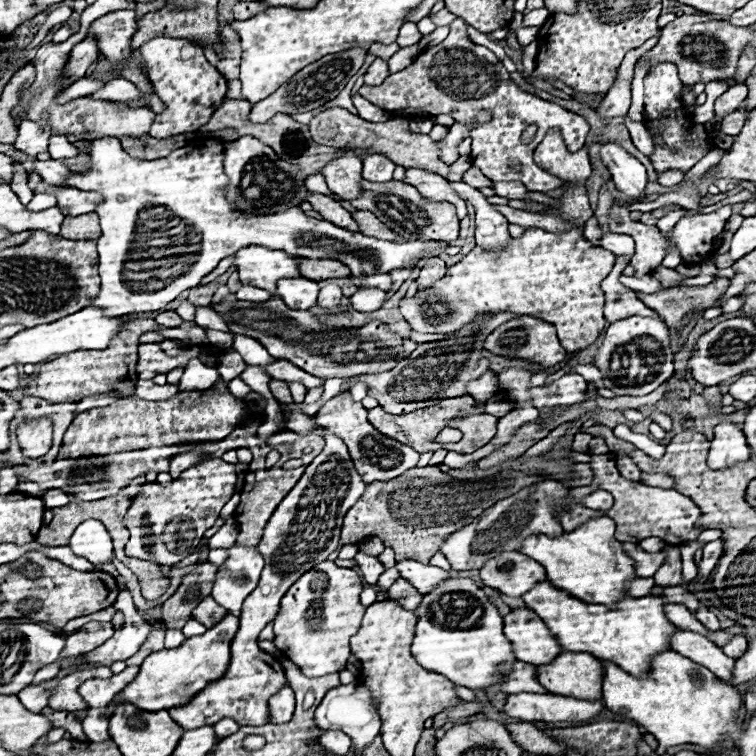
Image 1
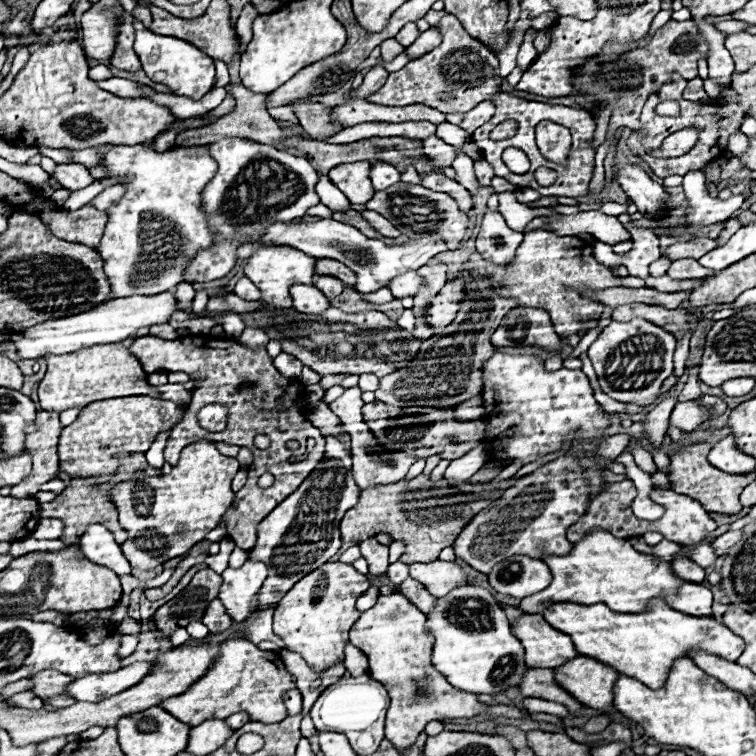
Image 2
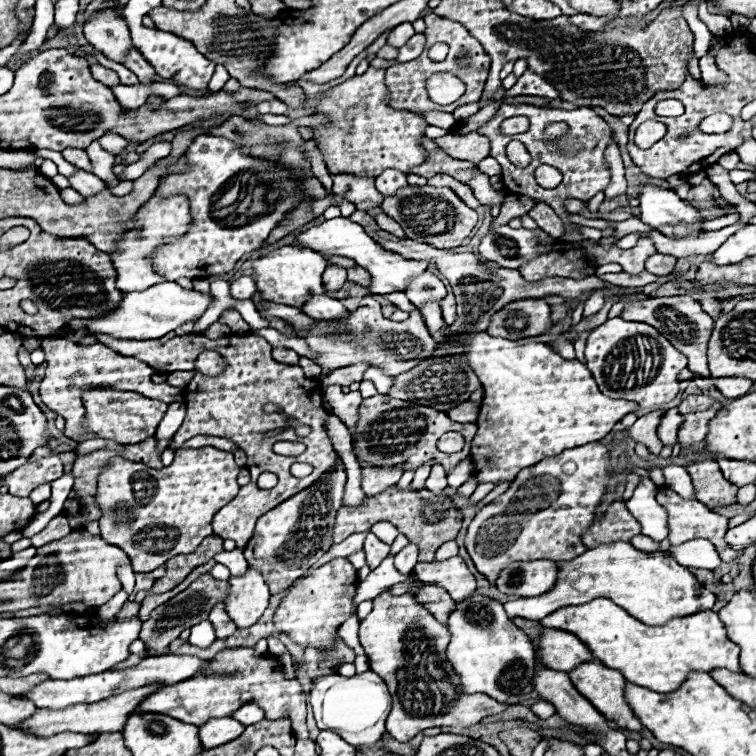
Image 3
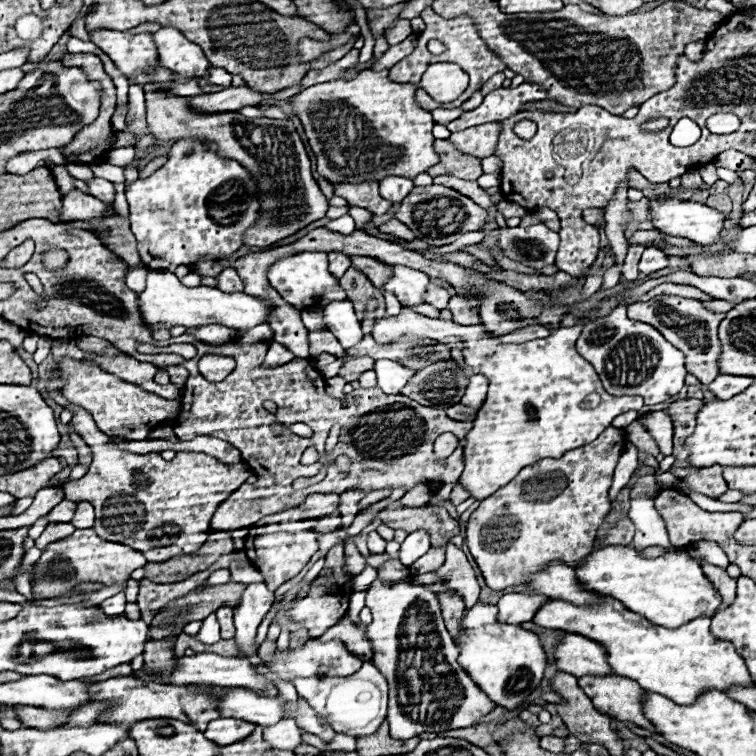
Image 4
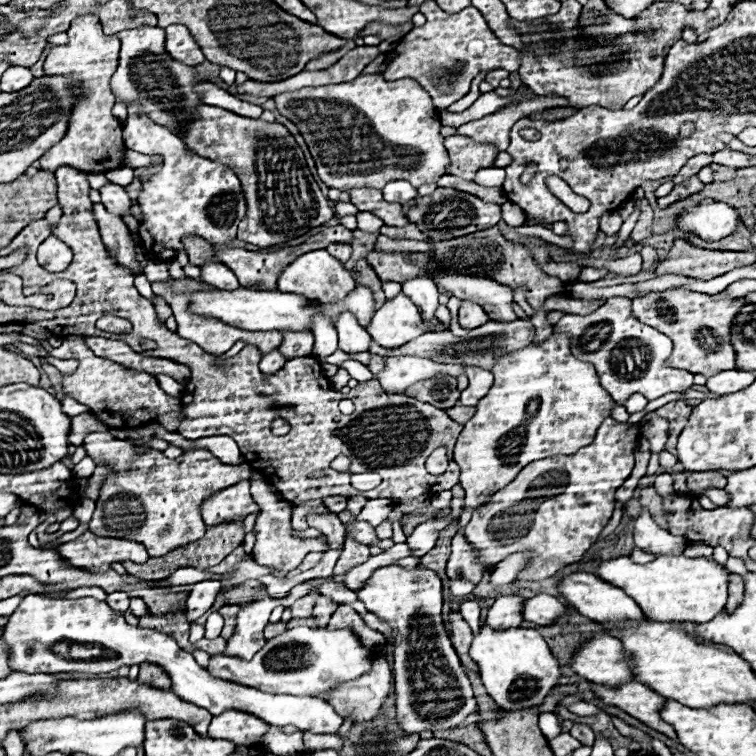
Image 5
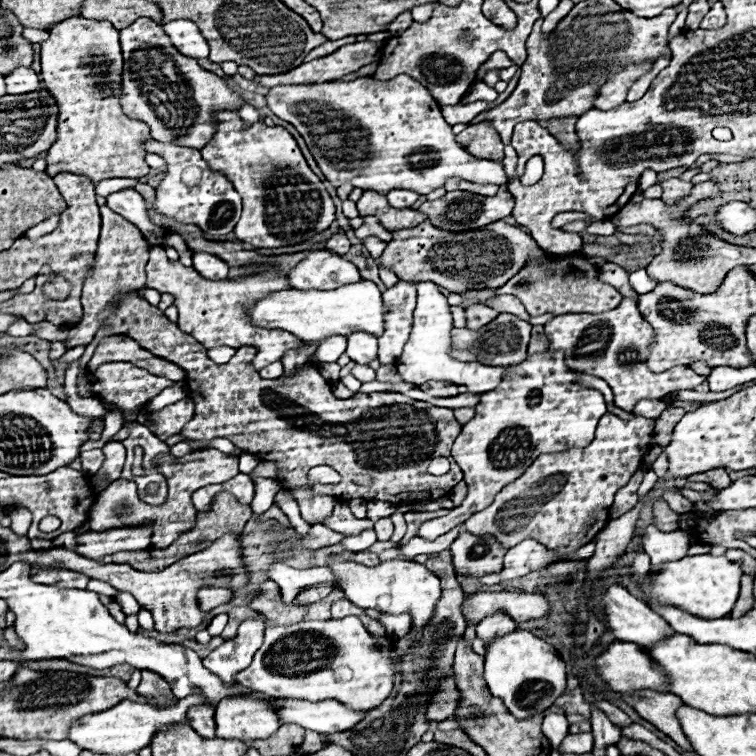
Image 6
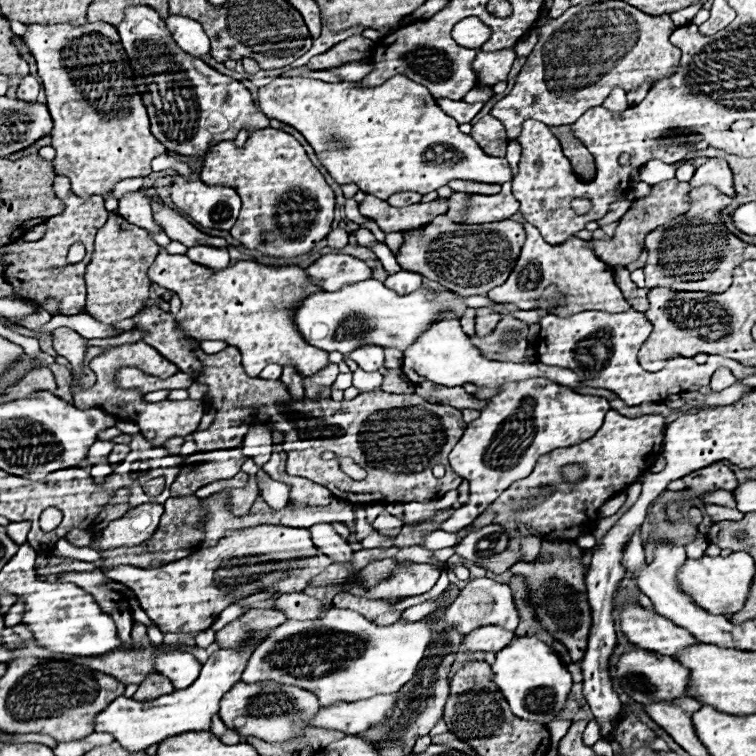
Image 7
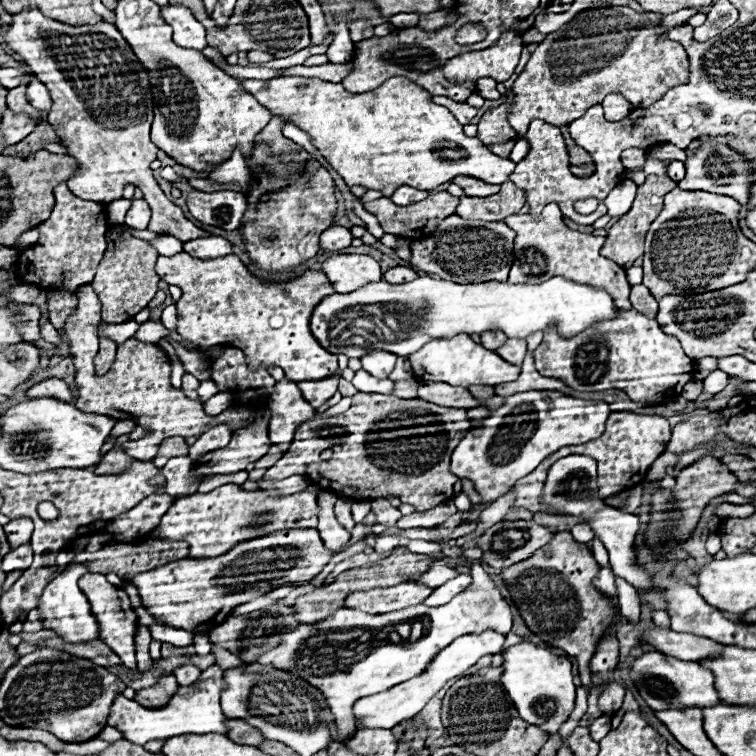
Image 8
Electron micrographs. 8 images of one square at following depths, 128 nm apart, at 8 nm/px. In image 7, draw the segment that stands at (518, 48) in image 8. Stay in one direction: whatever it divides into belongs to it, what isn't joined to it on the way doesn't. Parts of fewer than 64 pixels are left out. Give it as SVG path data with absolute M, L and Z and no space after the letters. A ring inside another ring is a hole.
M512 48L498 50L498 52L484 52L476 56L472 68L478 76L478 82L486 86L494 86L496 82L506 80L514 60L516 60L516 52Z

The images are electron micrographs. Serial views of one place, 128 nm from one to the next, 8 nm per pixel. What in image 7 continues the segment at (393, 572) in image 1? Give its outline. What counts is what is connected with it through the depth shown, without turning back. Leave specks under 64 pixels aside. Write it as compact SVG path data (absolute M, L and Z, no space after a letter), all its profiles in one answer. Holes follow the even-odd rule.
M528 378L520 382L506 382L500 386L500 392L492 398L488 398L488 404L480 410L480 418L470 422L464 430L464 436L450 452L450 466L456 474L460 474L464 480L470 482L470 500L454 510L454 514L440 524L440 530L446 532L458 532L466 526L470 526L510 484L516 480L526 478L532 470L536 460L542 454L548 454L556 448L576 446L596 434L596 430L602 426L604 414L610 410L608 400L602 396L588 396L578 394L568 386L562 386L548 378Z

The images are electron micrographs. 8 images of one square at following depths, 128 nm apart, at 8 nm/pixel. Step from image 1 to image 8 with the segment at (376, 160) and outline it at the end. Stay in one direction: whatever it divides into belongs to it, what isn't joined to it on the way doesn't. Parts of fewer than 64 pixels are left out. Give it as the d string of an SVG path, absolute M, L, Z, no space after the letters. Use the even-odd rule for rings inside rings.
M400 186L392 196L390 200L396 204L396 206L408 206L408 204L414 204L414 202L420 202L428 196L428 192L424 190L416 190L416 188L410 188L410 186Z

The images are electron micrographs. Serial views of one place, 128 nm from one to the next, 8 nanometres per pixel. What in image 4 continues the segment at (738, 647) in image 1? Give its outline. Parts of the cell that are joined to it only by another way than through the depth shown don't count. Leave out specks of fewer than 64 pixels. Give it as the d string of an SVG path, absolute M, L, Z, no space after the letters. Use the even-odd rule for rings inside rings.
M602 598L602 600L586 604L586 606L574 606L574 604L568 604L562 600L546 602L546 606L542 606L542 610L538 610L534 622L542 628L564 630L564 632L582 634L586 638L598 640L608 652L608 664L612 666L614 674L628 676L630 680L636 680L646 692L662 694L662 696L674 700L676 704L692 704L694 698L708 688L716 688L716 690L726 692L726 688L732 686L732 682L740 682L742 686L752 684L750 674L748 674L746 664L744 664L744 658L736 652L734 644L712 636L712 632L710 632L712 618L708 618L708 616L694 618L678 628L664 628L664 626L656 626L656 624L644 620L642 616L630 612L624 604L620 604L614 598Z

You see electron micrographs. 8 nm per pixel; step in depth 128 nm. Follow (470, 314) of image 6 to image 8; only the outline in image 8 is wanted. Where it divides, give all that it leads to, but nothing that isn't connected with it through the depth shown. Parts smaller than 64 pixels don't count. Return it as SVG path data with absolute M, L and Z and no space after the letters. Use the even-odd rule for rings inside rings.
M490 330L482 334L482 346L486 346L488 350L496 350L498 346L502 346L504 340L506 340L506 334L500 330Z

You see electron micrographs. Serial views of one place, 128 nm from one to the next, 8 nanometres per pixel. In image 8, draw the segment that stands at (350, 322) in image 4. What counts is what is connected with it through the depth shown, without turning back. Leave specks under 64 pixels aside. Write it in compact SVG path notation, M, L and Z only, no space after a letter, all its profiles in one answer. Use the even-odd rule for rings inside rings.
M372 350L368 354L364 354L360 358L362 362L362 368L376 376L376 378L388 378L388 374L392 372L394 364L396 364L396 354L390 354L390 352L384 352L384 350Z

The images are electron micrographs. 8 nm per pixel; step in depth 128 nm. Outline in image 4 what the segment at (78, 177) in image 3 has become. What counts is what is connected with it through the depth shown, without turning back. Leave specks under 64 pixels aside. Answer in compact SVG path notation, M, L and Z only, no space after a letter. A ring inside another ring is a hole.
M92 178L86 182L88 194L94 198L100 198L102 202L114 202L114 184L104 178Z

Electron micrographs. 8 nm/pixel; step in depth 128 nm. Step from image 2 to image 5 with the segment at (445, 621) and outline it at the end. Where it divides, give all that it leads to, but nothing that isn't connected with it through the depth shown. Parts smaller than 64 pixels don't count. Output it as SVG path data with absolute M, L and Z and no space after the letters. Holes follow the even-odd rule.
M482 624L480 632L470 644L468 654L478 666L488 696L504 710L524 710L540 706L550 688L554 688L556 680L560 678L556 658L550 654L544 638L532 628L494 630Z

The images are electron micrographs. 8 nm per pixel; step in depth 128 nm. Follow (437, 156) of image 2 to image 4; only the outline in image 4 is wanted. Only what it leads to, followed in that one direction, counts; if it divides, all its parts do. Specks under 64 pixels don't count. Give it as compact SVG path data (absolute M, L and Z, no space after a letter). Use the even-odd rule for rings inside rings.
M488 122L488 124L472 126L468 130L454 132L448 140L462 154L472 154L476 158L486 158L486 156L492 156L494 150L496 150L498 130L500 130L500 124L498 122Z

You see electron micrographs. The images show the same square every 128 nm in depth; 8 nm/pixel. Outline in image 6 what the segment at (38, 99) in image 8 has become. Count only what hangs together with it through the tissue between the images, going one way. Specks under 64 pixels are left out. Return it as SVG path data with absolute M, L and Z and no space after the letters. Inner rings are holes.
M16 68L6 74L6 92L8 94L24 94L28 90L38 90L40 80L32 68Z

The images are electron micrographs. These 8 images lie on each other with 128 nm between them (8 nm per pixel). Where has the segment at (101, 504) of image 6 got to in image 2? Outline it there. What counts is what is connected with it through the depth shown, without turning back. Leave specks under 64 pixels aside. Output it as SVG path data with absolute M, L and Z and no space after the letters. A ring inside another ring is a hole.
M136 336L126 338L124 342L116 342L114 346L94 346L92 350L78 350L76 354L48 356L46 376L38 384L38 398L44 410L64 412L68 408L84 408L90 402L120 396L147 395L158 398L156 392L150 390L146 380L146 372L140 368L140 362L130 350ZM200 440L182 450L178 464L168 476L148 476L144 480L116 484L112 500L116 502L120 524L128 532L122 552L130 566L150 570L166 560L184 556L194 544L204 540L232 504L234 492L230 482L238 470L240 464L236 458L222 456L214 442Z

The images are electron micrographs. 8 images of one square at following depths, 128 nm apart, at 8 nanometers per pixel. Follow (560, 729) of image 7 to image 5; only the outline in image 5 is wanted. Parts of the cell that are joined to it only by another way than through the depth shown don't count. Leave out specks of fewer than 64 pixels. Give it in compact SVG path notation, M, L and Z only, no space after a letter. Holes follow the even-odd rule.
M544 712L544 714L540 714L540 730L544 732L544 736L546 736L548 740L560 734L560 722L558 722L558 718L556 718L554 712Z

